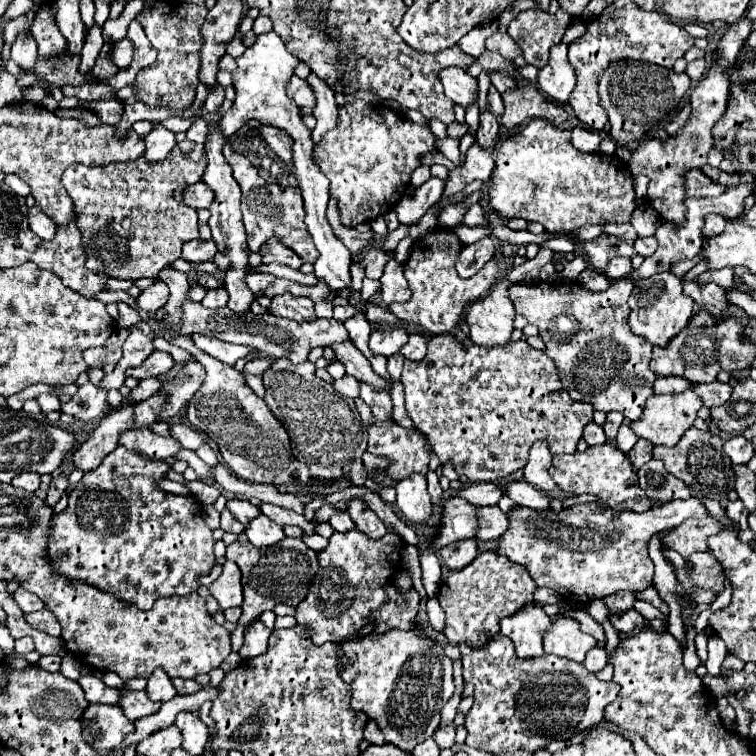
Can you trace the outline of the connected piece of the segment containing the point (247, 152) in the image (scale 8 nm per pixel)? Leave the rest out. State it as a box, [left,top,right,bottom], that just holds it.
[227,125,295,187]

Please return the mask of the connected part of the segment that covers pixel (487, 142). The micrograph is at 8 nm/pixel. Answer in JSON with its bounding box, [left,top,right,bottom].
[475,111,499,149]

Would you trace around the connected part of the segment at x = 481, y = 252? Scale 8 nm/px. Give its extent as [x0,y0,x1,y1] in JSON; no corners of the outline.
[455,237,495,279]

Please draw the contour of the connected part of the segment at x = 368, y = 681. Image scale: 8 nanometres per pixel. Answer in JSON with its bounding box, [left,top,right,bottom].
[339,629,455,753]

